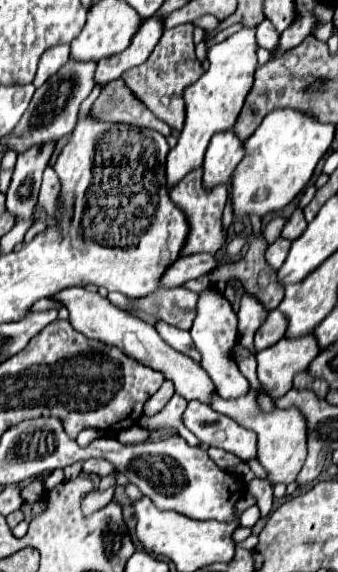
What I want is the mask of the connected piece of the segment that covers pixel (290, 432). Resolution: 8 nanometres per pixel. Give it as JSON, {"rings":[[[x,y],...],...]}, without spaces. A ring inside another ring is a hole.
{"rings":[[[241,347],[241,353],[245,355],[243,361],[239,363],[239,369],[241,373],[247,377],[247,381],[250,383],[250,391],[243,397],[237,397],[237,399],[221,399],[221,397],[215,392],[211,402],[211,407],[223,415],[229,415],[231,419],[235,419],[239,425],[251,429],[257,433],[257,459],[259,463],[265,467],[269,479],[273,483],[293,483],[297,473],[301,471],[303,467],[303,461],[307,457],[307,421],[305,417],[295,409],[273,409],[271,413],[265,413],[261,411],[259,403],[257,403],[257,394],[261,392],[261,385],[257,381],[257,363],[255,363],[255,357]]]}

